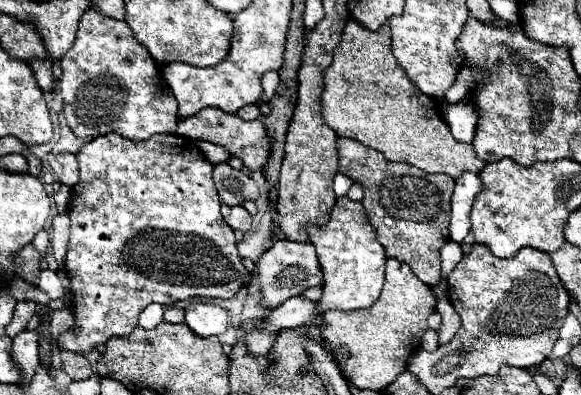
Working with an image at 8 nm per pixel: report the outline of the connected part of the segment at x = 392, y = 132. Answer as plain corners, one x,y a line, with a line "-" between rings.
347,21
341,43
335,49
333,63
325,73
321,99
325,123
337,133
337,137
349,137
375,151
381,151
387,161
405,161
417,169
423,169
425,173
447,173
453,179
457,179
465,171
481,173
481,169
485,167
485,163
475,155
473,145
459,143
451,137
447,123
443,123
445,119
441,113
441,103
421,93
403,71
391,49
389,23
383,23
379,31
369,31
363,29
363,25
359,25
357,21

